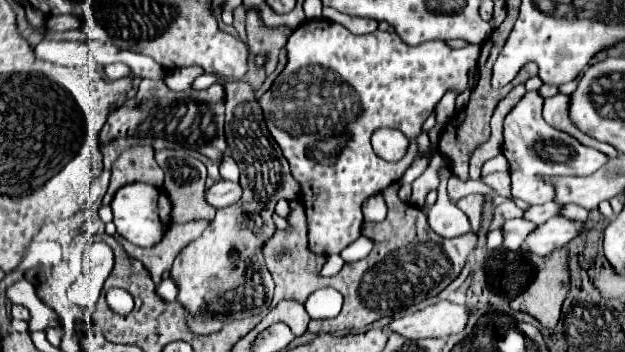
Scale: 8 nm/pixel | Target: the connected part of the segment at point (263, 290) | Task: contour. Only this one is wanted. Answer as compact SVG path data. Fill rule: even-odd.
M231 80L225 84L225 92L225 136L235 138L235 162L241 168L241 184L245 192L237 204L217 210L209 228L173 262L171 278L179 290L177 302L187 310L187 328L193 334L219 332L233 320L261 314L269 308L273 280L263 264L259 246L273 234L271 214L275 202L279 198L297 198L295 188L299 188L289 172L287 160L265 126L251 86L241 80Z

